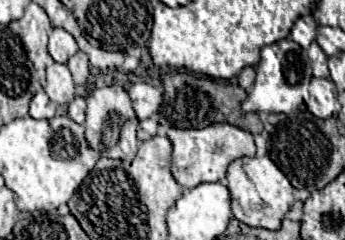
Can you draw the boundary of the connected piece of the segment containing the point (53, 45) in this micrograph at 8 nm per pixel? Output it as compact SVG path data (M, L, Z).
M54 27L50 33L50 41L48 41L48 53L52 55L52 59L58 63L66 63L76 51L78 51L78 45L74 37L68 31Z

